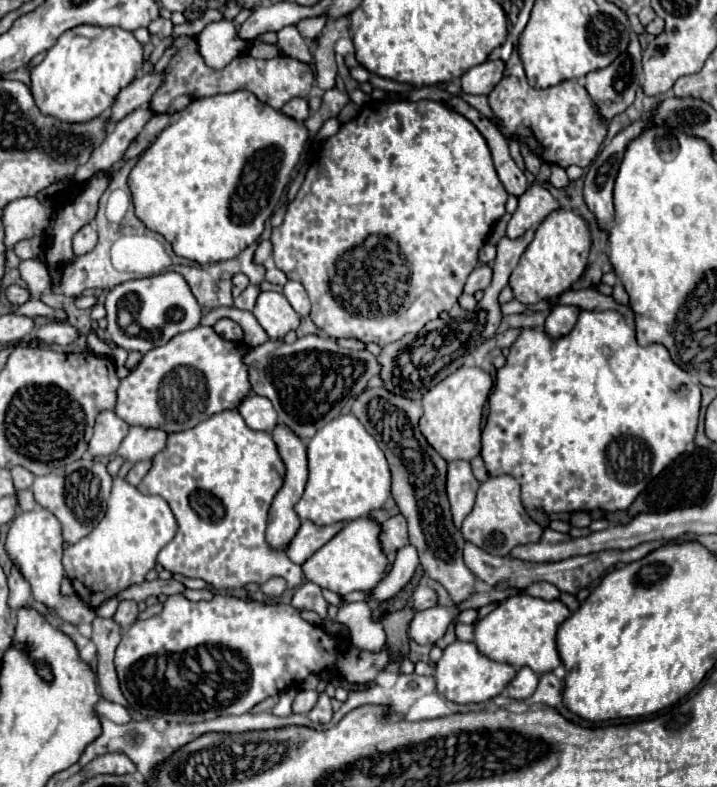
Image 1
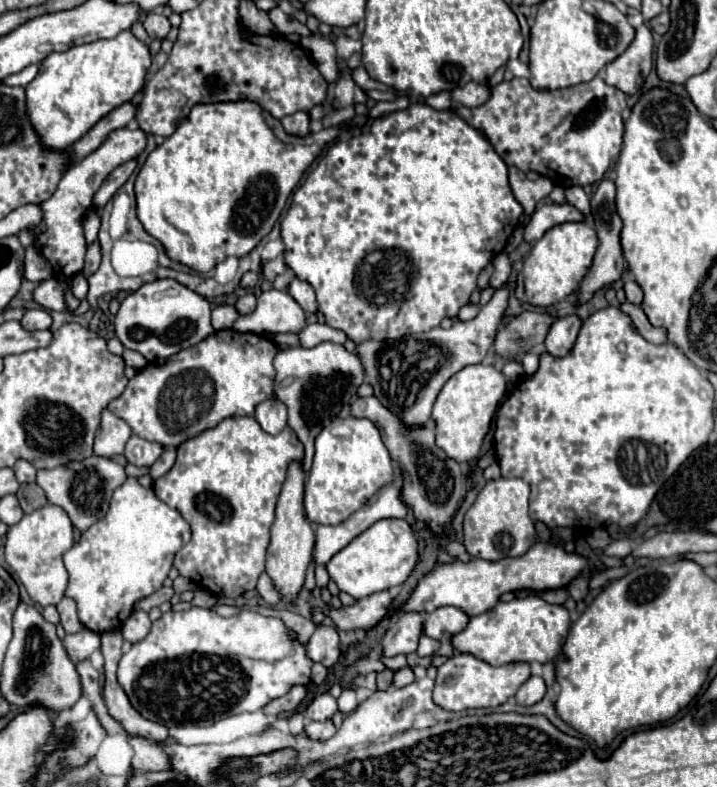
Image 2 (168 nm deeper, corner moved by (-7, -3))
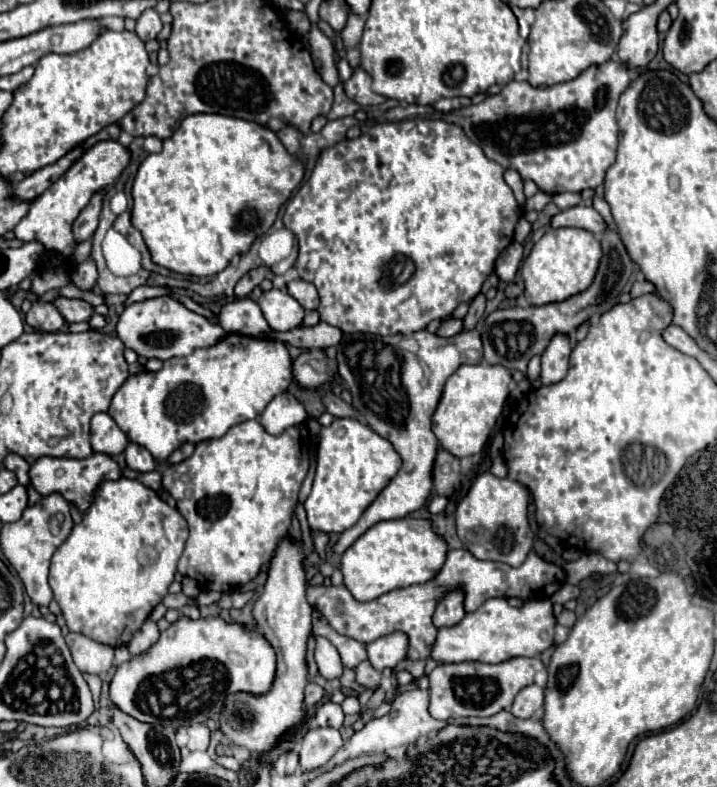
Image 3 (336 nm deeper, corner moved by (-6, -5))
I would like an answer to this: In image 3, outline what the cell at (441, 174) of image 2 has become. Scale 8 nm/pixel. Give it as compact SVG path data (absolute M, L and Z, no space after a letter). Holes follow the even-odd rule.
M408 119L408 121L400 121L400 123L378 123L378 125L370 127L358 139L352 139L352 141L346 139L346 141L336 143L330 149L322 151L320 159L316 161L316 167L312 169L312 175L308 177L306 183L302 183L302 187L294 193L294 197L290 197L290 201L286 203L286 213L284 213L284 227L294 231L296 239L298 239L298 259L296 259L294 267L298 269L298 273L304 281L310 281L316 285L318 295L320 295L320 307L318 307L320 319L326 321L328 325L342 329L344 333L412 335L416 331L426 329L428 323L434 319L440 319L440 321L448 319L460 303L472 301L474 295L482 289L482 283L494 271L496 257L512 243L514 227L516 227L518 219L529 211L542 211L552 200L550 194L539 190L537 194L526 200L523 207L518 205L518 201L514 199L512 189L506 185L502 173L504 173L504 167L498 165L496 161L488 159L484 155L484 151L466 137L462 127L458 127L454 123L440 121L440 119ZM396 153L400 153L398 159L394 159ZM396 161L400 161L398 171L400 171L400 167L404 167L404 171L400 171L400 175L396 175L392 179L392 175L388 175L384 169Z

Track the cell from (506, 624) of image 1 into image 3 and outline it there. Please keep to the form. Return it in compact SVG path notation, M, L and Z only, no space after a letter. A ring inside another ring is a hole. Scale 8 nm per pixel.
M488 599L474 613L468 613L458 625L438 631L432 659L442 663L502 663L512 657L538 657L542 651L552 647L554 629L556 615L550 599L526 601L522 607L512 607L506 599Z

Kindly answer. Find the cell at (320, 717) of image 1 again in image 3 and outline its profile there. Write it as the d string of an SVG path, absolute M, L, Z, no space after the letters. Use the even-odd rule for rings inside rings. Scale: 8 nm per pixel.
M314 727L302 737L300 747L300 767L304 771L324 765L338 749L342 747L342 737L338 729L332 727Z

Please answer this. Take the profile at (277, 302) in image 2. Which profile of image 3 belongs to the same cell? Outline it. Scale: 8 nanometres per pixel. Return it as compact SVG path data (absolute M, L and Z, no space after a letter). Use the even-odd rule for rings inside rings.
M284 289L264 291L258 299L258 305L262 309L264 319L274 331L290 331L302 325L302 319L306 315L302 305Z

